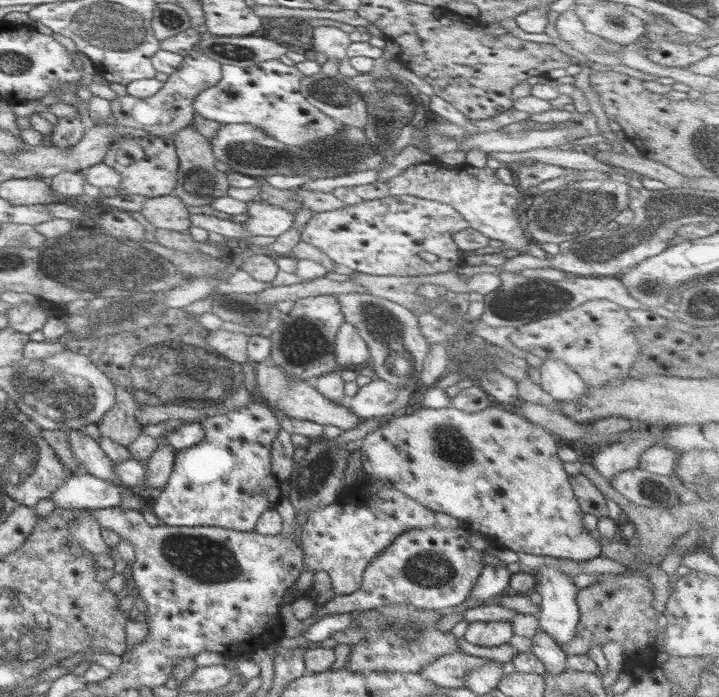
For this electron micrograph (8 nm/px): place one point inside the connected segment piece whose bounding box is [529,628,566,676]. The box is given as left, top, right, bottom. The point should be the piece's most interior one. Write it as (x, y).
(547, 651)

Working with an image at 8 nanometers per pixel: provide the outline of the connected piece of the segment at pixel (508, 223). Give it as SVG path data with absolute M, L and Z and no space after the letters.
M437 161L411 165L389 178L387 181L374 180L373 183L358 186L341 186L331 191L337 201L345 205L360 204L374 199L383 199L408 194L414 198L439 202L451 206L473 228L492 242L507 246L508 254L519 254L532 240L522 224L517 222L516 213L521 192L516 183L504 184L495 176L495 170L479 165L471 167L466 163L457 166Z

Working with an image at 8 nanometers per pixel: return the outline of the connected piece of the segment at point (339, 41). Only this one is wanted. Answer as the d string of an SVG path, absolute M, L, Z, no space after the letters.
M332 26L313 27L313 51L321 52L327 60L335 60L336 64L346 57L347 47L350 45L348 34Z

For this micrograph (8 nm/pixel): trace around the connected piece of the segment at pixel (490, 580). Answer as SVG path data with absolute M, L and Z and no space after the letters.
M484 564L466 600L482 602L495 597L507 586L510 576L511 573L508 572L505 564L497 567Z

